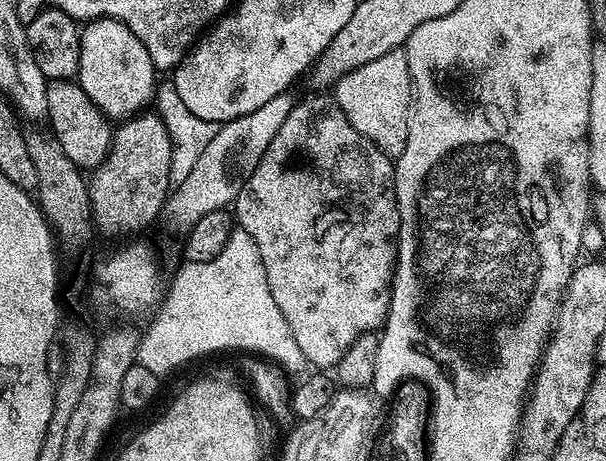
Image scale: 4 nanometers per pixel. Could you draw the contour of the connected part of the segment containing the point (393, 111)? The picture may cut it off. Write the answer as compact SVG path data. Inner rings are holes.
M403 48L390 51L370 63L362 63L362 67L341 77L334 86L334 100L342 107L346 119L350 119L354 131L370 139L370 143L387 157L395 159L406 151L408 115L412 112L414 90Z

